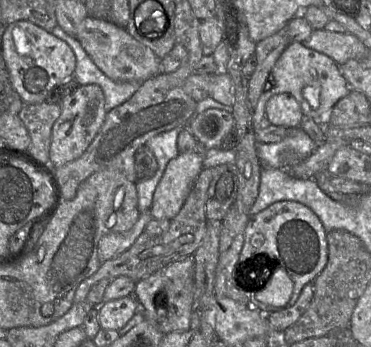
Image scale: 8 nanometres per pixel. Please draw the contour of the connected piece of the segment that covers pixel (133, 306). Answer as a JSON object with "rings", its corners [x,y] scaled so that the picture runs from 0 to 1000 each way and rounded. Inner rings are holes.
{"rings":[[[358,850],[278,870],[264,882],[264,925],[275,948],[321,951],[367,905],[375,870]]]}

